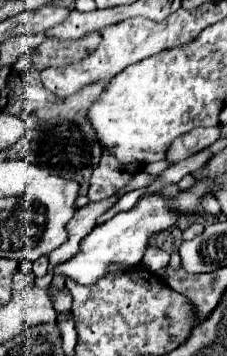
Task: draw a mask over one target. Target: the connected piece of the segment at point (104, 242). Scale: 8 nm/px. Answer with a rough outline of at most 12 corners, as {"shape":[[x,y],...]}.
{"shape":[[161,194],[95,226],[53,268],[93,286],[139,264],[151,234],[177,214]]}

